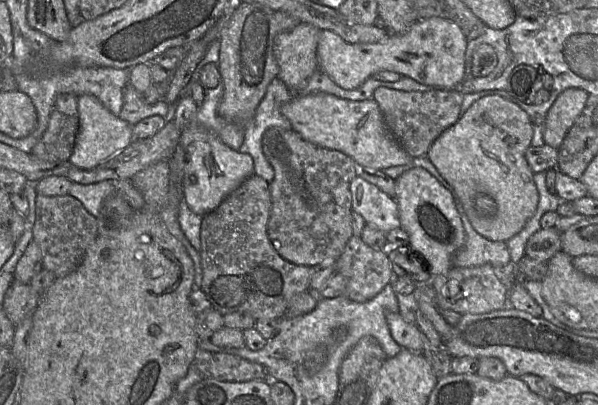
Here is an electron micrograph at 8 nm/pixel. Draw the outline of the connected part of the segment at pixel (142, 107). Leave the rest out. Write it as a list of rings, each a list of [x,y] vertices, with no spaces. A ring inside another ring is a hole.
[[[131,84],[125,86],[123,90],[123,107],[118,117],[131,126],[152,115],[161,115],[166,118],[167,112],[168,103],[165,99],[161,98],[154,104],[147,104],[143,101],[142,94]]]

